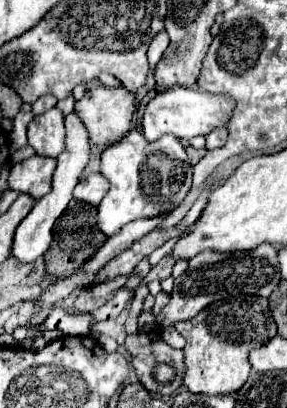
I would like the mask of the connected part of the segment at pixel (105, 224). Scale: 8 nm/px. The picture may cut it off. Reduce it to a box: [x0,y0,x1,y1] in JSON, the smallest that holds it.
[97,128,187,238]

